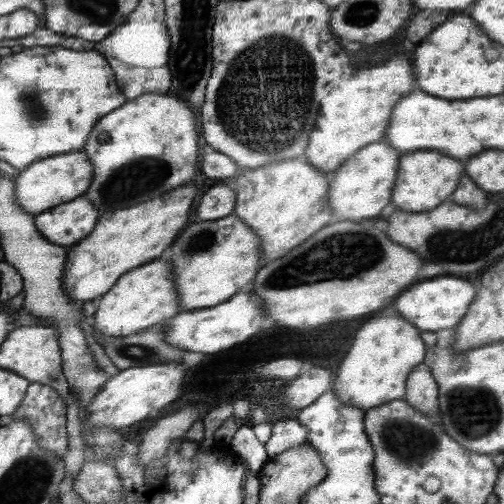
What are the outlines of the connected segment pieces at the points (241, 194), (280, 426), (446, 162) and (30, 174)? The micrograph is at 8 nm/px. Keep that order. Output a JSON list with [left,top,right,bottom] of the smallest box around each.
[[233,158,331,266],[265,418,308,458],[394,150,462,212],[17,150,96,214]]

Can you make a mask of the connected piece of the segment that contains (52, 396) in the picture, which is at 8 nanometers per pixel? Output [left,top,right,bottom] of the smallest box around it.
[11,383,71,454]

